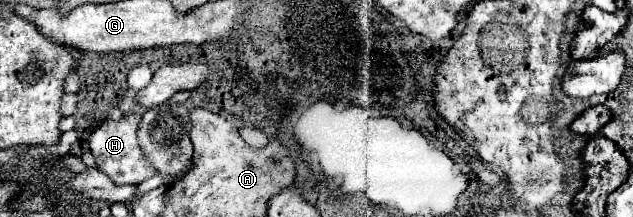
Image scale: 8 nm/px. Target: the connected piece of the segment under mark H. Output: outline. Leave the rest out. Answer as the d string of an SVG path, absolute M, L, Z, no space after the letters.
M126 111L118 121L102 121L100 127L96 127L90 135L88 135L88 145L90 151L100 167L102 173L106 173L116 185L140 185L142 181L150 179L154 175L150 161L146 159L146 155L142 153L140 145L138 145L138 125L140 125L142 115L136 111Z

